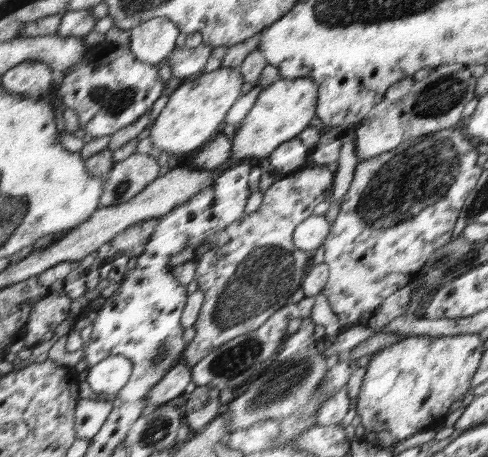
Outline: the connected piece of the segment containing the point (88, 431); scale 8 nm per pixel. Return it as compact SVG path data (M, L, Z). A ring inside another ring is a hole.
M83 399L77 408L79 439L95 439L113 413L113 400Z

